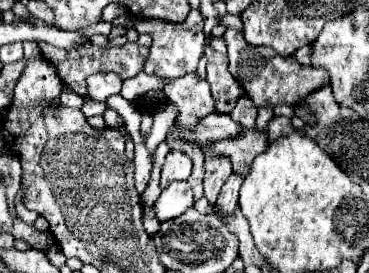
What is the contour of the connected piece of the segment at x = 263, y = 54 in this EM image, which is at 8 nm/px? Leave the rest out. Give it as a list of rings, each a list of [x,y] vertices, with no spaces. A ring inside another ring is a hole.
[[[226,29],[224,41],[228,45],[228,59],[230,59],[230,73],[240,81],[240,85],[246,89],[246,95],[254,101],[256,107],[262,107],[266,103],[288,103],[294,105],[300,99],[304,99],[308,93],[316,91],[322,85],[328,85],[328,71],[320,67],[304,67],[294,57],[280,57],[272,47],[256,47],[244,41],[242,31]]]

